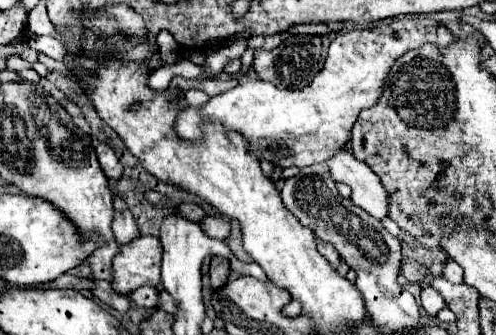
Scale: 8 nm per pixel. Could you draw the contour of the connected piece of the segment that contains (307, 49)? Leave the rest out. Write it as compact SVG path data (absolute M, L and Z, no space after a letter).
M289 35L279 47L273 51L257 53L253 61L255 73L277 87L289 87L289 89L303 89L307 83L313 81L313 77L323 67L323 37L321 35Z

